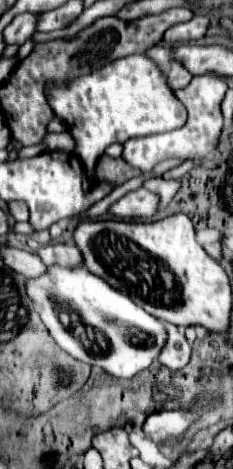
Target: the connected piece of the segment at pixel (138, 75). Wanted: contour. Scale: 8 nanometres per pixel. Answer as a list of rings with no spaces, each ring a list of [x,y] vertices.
[[[127,55],[107,67],[99,67],[89,75],[73,77],[69,81],[47,83],[47,101],[57,117],[61,117],[67,129],[73,133],[85,174],[83,189],[91,188],[97,159],[111,143],[125,143],[133,137],[145,137],[165,133],[181,127],[187,121],[187,111],[165,83],[165,75],[145,55]]]

